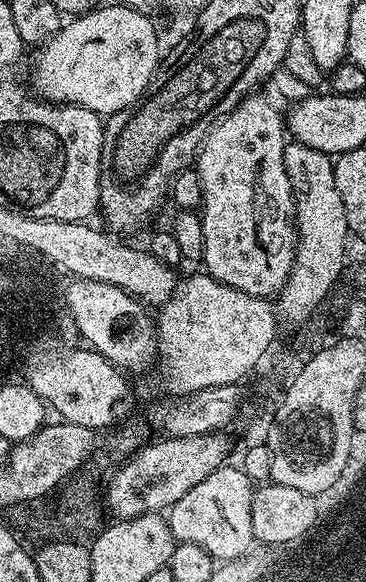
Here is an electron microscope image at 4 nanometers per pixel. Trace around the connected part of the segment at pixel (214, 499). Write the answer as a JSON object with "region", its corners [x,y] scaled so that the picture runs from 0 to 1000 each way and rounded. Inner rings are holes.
{"region":[[[617,797],[577,811],[577,818],[533,832],[522,845],[500,845],[500,854],[462,871],[456,895],[475,933],[544,935],[596,967],[669,955],[678,938],[697,931],[686,907],[694,840],[694,828],[658,809],[656,799]]]}

